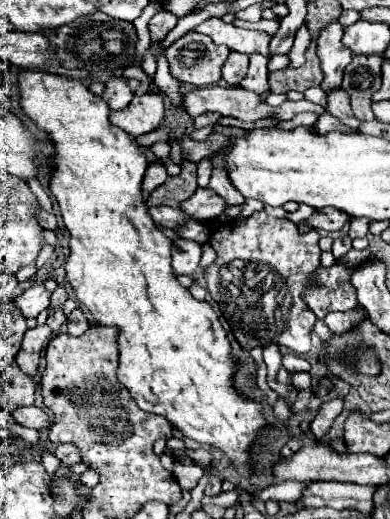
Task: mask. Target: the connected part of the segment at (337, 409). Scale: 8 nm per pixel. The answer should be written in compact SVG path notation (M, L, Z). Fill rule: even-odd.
M336 398L336 400L328 400L328 402L324 402L324 404L320 406L320 410L318 410L314 422L310 424L310 430L314 432L314 436L316 436L316 438L326 436L328 430L332 428L332 424L334 424L336 416L338 416L340 412L342 412L342 400Z

